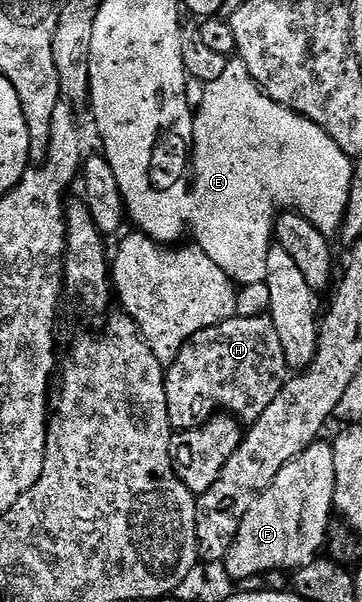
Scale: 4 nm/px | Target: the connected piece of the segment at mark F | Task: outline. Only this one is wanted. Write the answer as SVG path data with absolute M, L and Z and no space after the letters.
M333 443L308 446L272 482L272 486L244 514L240 530L228 550L224 567L234 580L265 577L272 572L293 573L319 559L332 531L330 515L335 515L336 458Z

